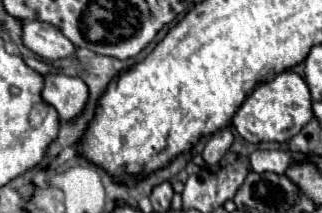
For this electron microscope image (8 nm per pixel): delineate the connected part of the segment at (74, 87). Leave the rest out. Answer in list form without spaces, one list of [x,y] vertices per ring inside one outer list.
[[[49,74],[45,76],[45,88],[41,96],[59,112],[63,122],[71,122],[83,114],[89,98],[89,88],[81,78]]]

